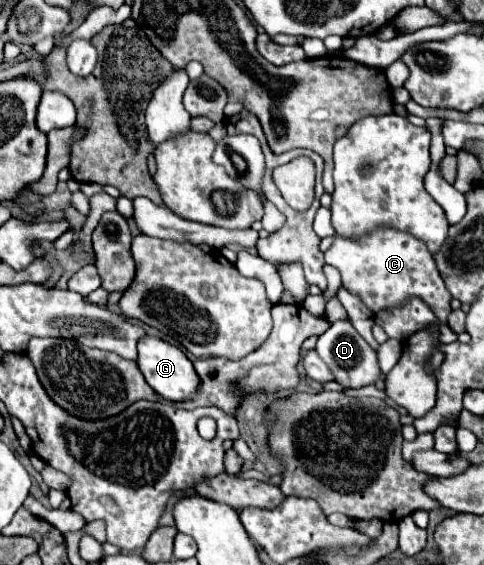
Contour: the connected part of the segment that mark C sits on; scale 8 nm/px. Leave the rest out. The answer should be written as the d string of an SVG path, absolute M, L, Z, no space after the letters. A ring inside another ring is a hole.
M381 227L381 231L367 231L361 239L335 235L333 245L325 251L325 263L339 269L343 285L359 295L373 313L401 305L407 297L421 297L441 321L447 321L451 313L451 293L435 267L433 255L429 255L425 243L413 239L409 233Z

